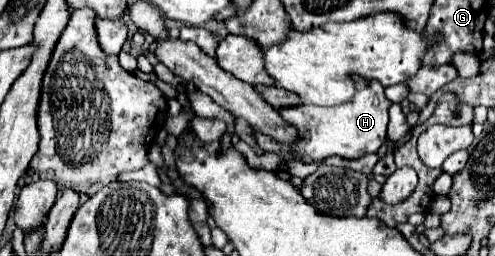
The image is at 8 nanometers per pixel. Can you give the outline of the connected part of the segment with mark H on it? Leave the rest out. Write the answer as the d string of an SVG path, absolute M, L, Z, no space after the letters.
M353 78L357 94L351 102L343 106L313 106L301 104L297 108L283 108L279 110L281 116L297 126L301 140L295 146L297 154L301 154L307 162L323 160L327 156L341 156L341 158L357 158L365 154L377 152L385 138L387 138L387 124L389 124L389 106L391 102L385 96L385 88L377 80Z

